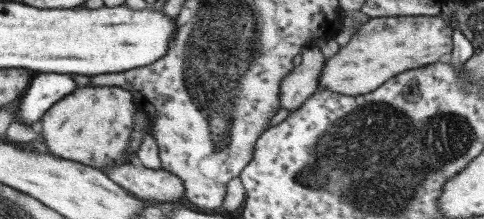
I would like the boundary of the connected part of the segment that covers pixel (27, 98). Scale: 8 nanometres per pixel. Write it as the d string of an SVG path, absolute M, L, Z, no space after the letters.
M35 73L28 89L19 98L17 119L23 124L34 125L52 105L76 88L77 84L72 74Z

